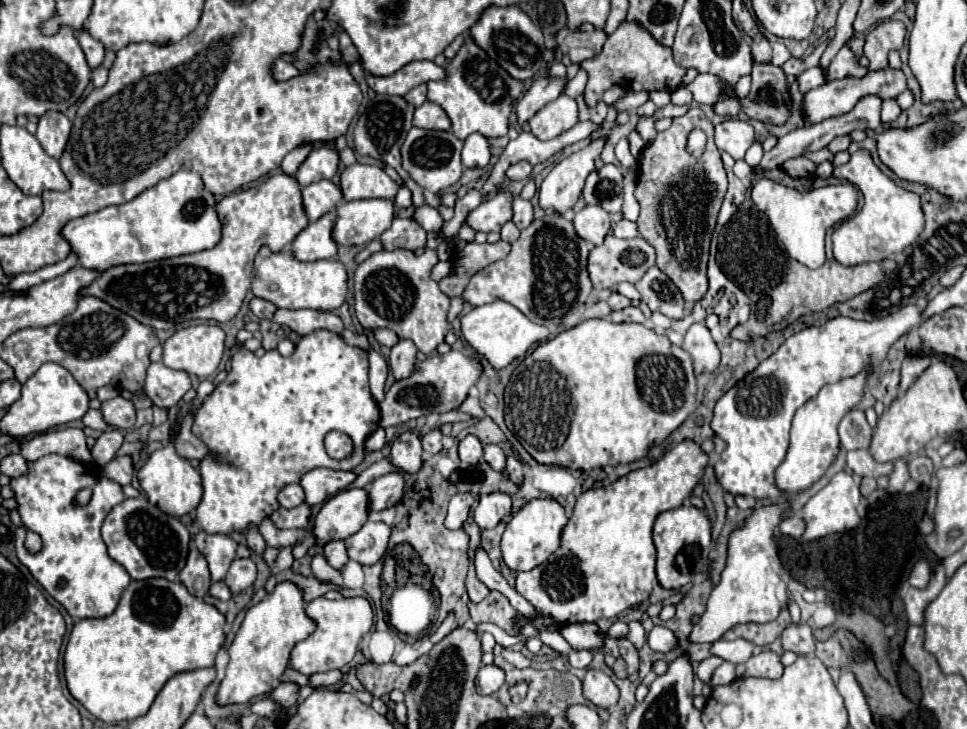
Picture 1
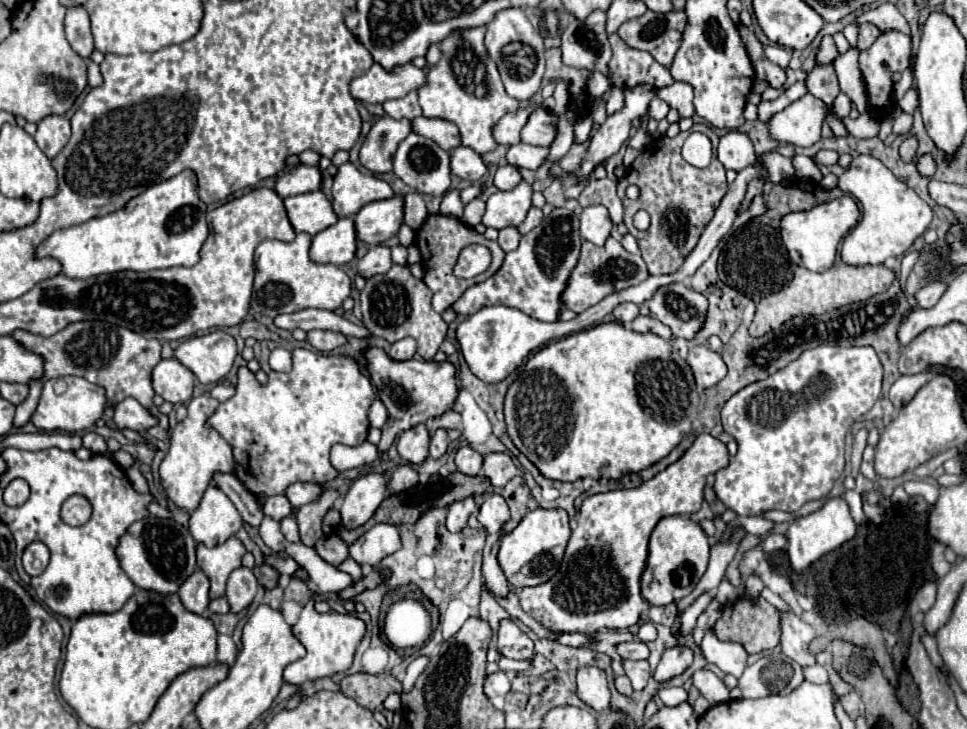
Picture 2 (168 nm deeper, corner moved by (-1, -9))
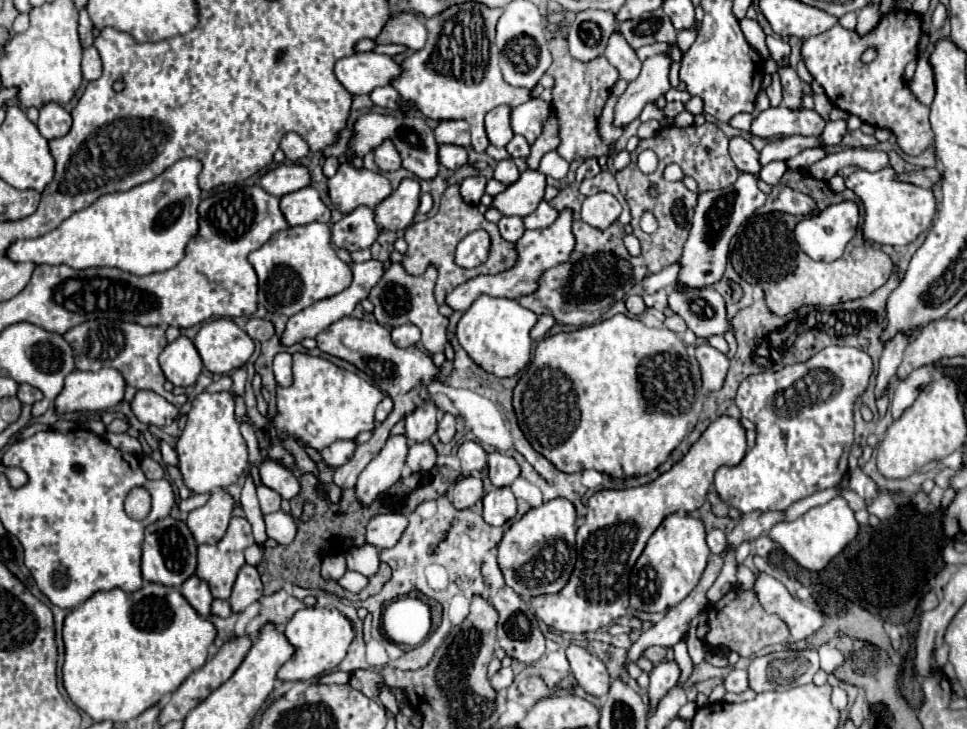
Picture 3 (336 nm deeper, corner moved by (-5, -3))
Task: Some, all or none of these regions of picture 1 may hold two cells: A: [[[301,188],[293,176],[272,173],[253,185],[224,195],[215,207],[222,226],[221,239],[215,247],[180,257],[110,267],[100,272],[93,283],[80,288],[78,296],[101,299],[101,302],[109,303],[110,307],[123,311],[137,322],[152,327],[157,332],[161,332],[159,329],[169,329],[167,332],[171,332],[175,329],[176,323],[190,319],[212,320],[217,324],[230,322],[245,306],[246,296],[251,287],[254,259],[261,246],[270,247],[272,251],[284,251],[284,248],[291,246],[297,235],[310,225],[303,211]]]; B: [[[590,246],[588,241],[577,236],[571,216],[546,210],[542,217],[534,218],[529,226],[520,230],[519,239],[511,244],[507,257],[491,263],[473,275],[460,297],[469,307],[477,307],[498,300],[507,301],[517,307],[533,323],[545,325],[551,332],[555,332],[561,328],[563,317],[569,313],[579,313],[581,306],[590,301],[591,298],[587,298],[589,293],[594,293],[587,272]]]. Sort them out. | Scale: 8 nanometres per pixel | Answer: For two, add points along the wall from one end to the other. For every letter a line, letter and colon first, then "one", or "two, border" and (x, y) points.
A: one
B: one

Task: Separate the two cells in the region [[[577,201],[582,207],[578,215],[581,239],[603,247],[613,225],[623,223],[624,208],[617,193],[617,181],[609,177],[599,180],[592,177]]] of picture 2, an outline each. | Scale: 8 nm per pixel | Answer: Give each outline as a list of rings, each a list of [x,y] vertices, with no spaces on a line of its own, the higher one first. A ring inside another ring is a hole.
[[[609,177],[593,178],[580,192],[577,201],[581,207],[601,205],[607,208],[613,225],[623,223],[623,203],[617,193],[617,181]]]
[[[601,205],[583,207],[578,217],[581,239],[603,247],[613,230],[607,208]]]

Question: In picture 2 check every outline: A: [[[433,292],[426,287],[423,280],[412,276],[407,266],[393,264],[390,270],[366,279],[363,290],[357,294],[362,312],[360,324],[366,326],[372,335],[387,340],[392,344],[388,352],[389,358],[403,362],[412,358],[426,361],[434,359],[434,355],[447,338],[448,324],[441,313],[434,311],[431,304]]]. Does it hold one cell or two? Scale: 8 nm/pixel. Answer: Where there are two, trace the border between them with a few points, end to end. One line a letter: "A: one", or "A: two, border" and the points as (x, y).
A: two, border (391, 343), (410, 336), (416, 343), (417, 355)

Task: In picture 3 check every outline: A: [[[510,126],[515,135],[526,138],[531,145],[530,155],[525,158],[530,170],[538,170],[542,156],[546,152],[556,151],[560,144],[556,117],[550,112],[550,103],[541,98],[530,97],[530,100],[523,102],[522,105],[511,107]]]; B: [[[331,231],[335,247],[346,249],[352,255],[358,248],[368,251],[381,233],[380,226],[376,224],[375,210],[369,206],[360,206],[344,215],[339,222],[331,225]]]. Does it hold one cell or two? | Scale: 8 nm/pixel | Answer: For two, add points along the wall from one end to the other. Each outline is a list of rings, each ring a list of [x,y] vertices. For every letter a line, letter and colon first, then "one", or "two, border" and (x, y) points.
A: two, border (550, 112), (543, 123), (541, 131), (531, 145)
B: one

